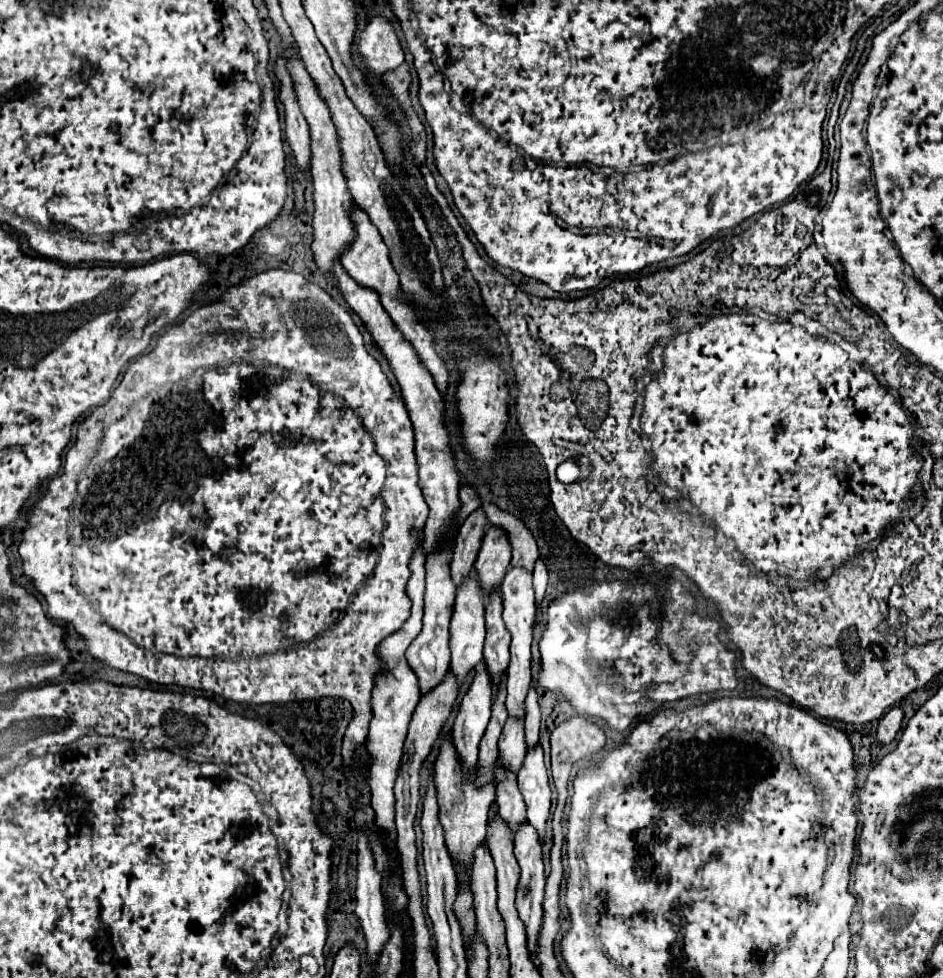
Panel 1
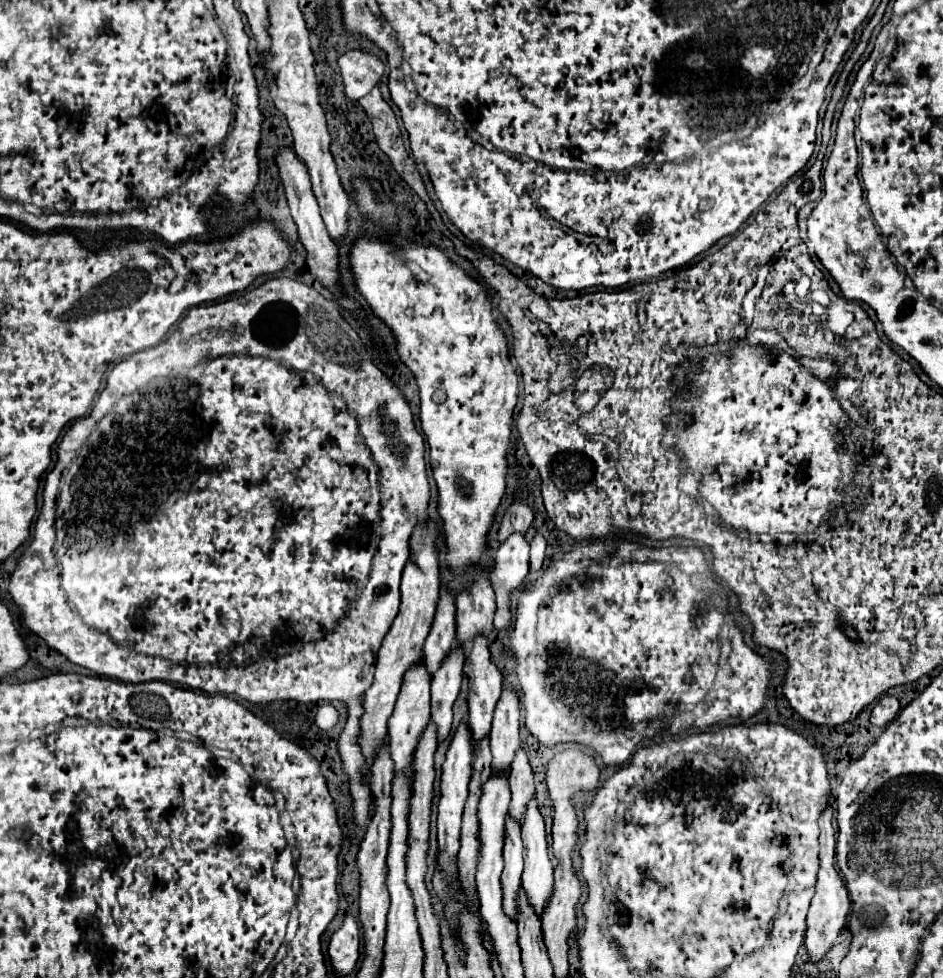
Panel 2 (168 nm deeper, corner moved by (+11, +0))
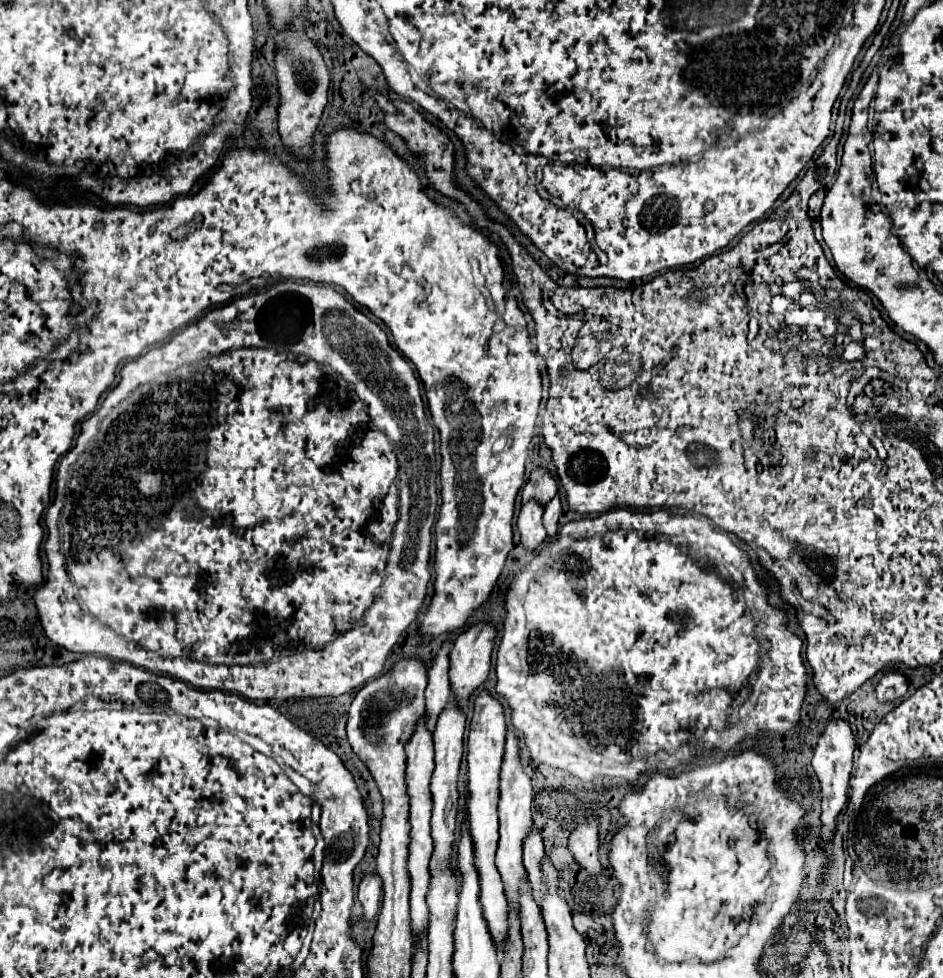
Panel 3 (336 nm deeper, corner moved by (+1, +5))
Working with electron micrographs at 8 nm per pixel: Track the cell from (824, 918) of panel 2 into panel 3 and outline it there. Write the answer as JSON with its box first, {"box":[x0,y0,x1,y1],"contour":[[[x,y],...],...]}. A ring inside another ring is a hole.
{"box":[812,718,856,840],"contour":[[[832,718],[826,724],[826,730],[822,732],[822,736],[818,738],[818,744],[814,750],[812,766],[816,770],[820,784],[822,784],[822,824],[824,824],[822,836],[824,836],[824,840],[832,838],[834,826],[836,826],[836,816],[844,808],[846,798],[848,798],[848,782],[850,782],[854,748],[856,748],[856,742],[854,742],[854,734],[852,734],[850,724],[844,718]]]}

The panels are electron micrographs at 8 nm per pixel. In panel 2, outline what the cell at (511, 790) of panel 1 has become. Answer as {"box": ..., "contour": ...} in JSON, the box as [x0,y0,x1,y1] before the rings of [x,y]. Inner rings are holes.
{"box":[502,815,522,921],"contour":[[[506,815],[504,827],[504,871],[502,871],[502,889],[504,889],[504,911],[516,921],[516,893],[520,887],[522,875],[522,839],[520,823]]]}

